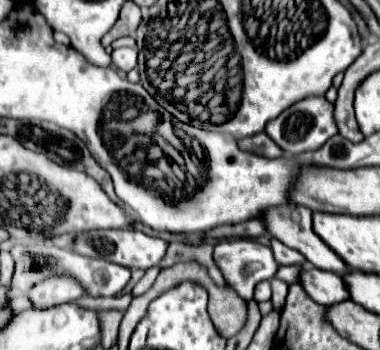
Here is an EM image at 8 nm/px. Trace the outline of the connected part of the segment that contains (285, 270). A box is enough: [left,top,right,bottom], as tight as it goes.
[276,266,302,284]

